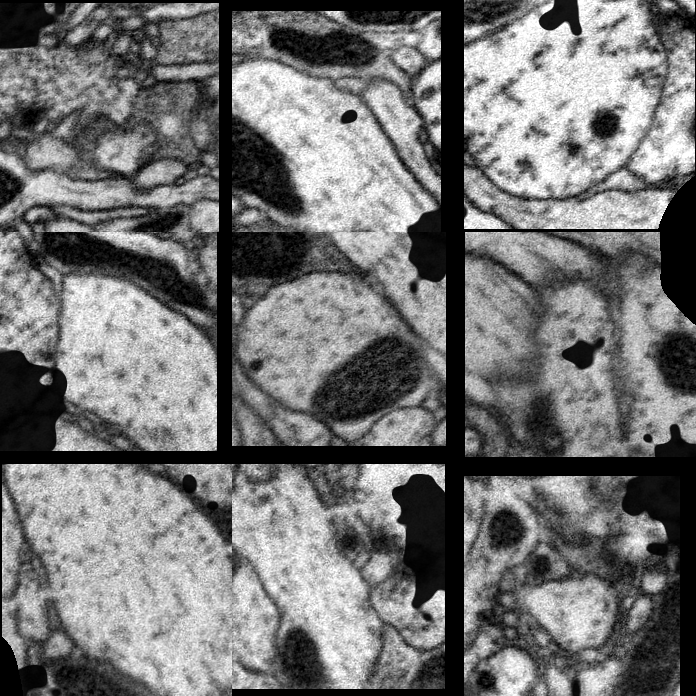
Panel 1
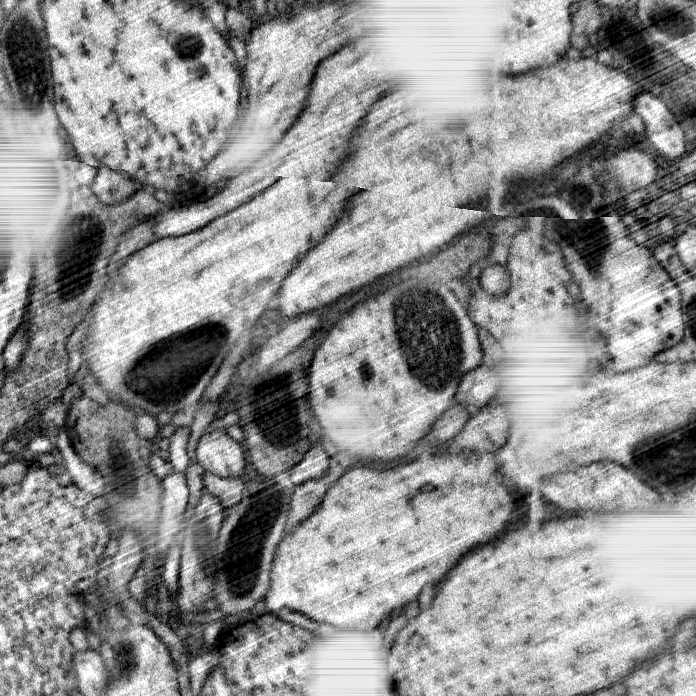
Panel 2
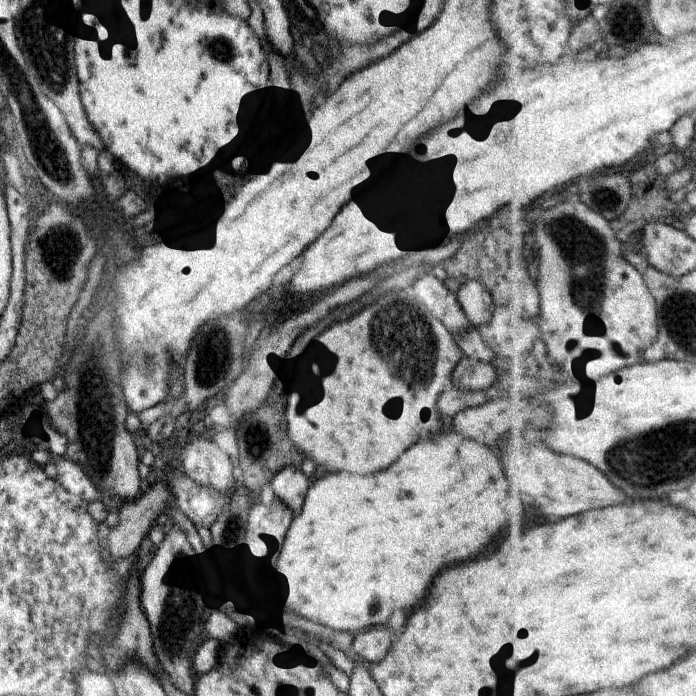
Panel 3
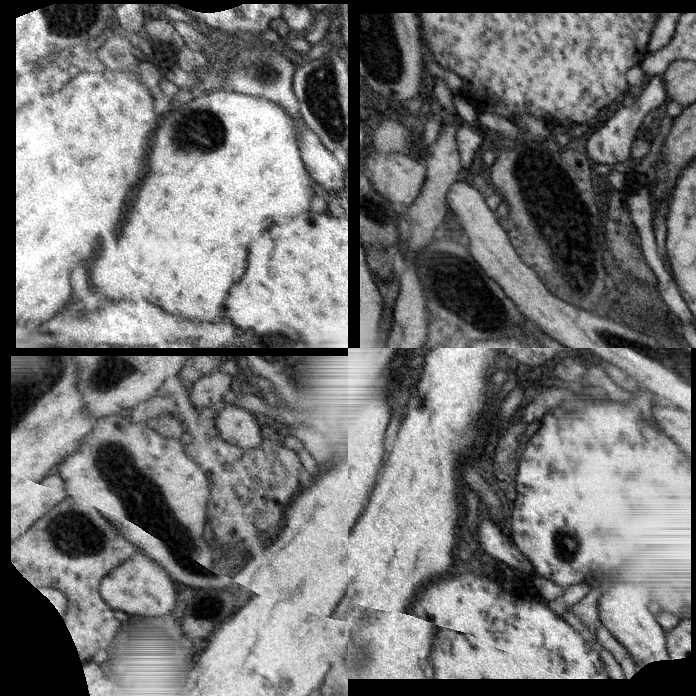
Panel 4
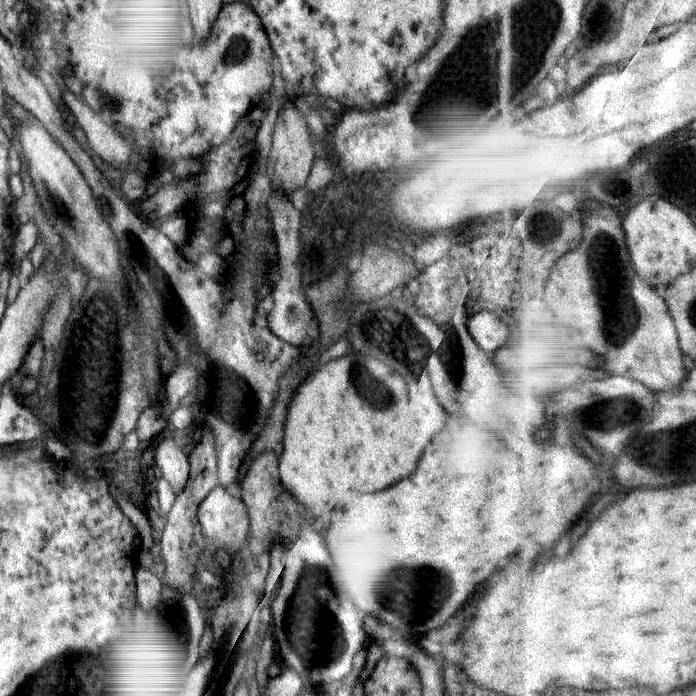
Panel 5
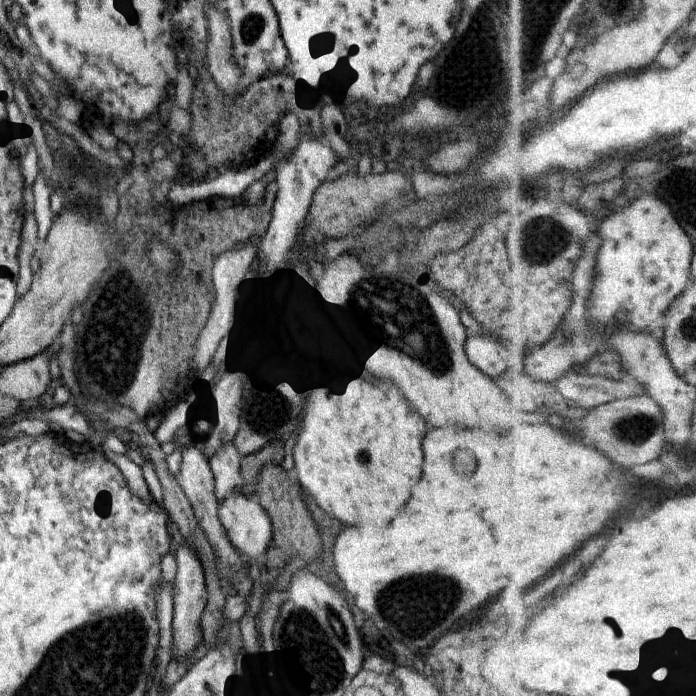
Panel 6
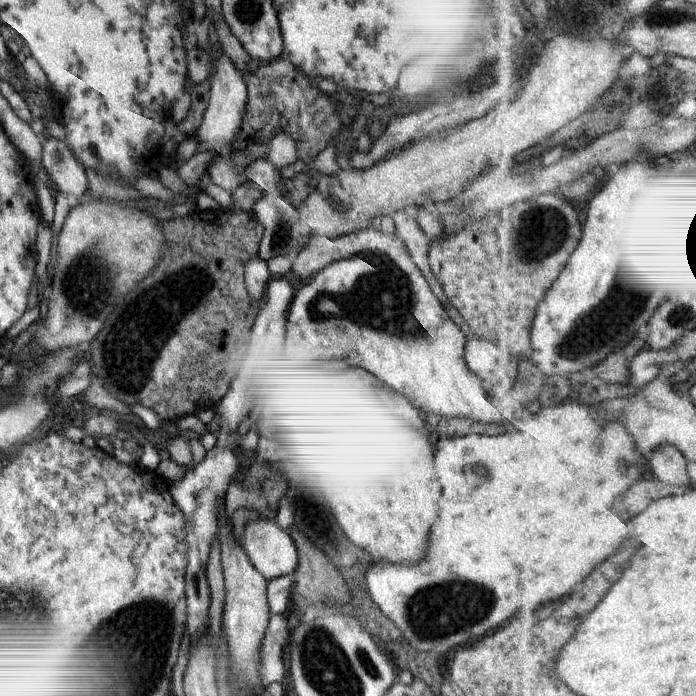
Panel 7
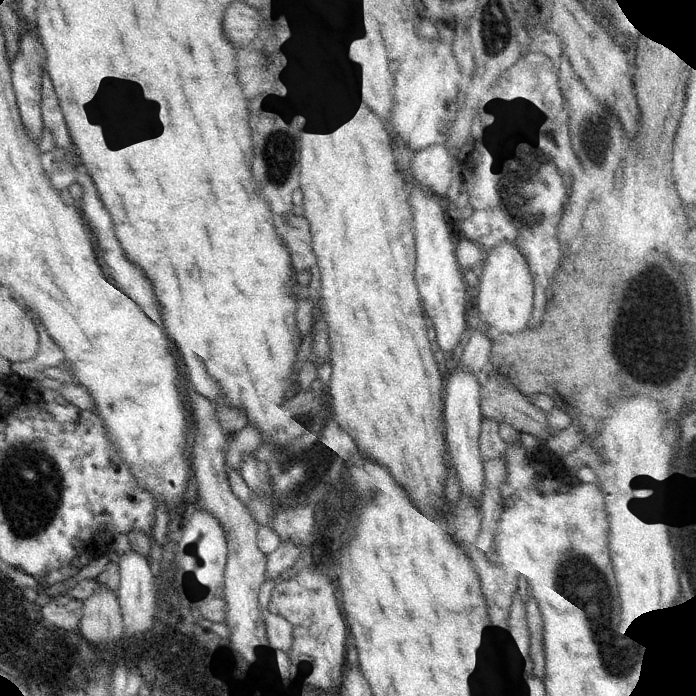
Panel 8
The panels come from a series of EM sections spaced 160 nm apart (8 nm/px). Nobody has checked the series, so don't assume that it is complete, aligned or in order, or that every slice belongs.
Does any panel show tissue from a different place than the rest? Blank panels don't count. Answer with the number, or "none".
8

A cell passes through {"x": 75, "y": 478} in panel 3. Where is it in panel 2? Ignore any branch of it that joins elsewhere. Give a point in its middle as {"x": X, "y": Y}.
{"x": 87, "y": 478}

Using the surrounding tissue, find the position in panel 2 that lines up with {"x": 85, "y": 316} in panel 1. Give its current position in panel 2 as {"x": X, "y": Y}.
{"x": 291, "y": 585}

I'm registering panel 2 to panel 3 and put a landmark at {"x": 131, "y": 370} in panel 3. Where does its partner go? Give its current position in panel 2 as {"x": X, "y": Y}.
{"x": 151, "y": 371}

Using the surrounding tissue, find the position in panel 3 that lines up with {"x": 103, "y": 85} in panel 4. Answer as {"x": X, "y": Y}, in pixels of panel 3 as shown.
{"x": 451, "y": 690}

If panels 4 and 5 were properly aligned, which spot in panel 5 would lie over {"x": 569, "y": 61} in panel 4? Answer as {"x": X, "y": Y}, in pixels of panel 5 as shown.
{"x": 7, "y": 525}

